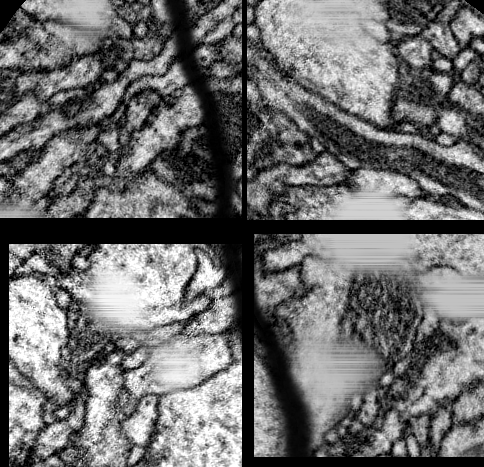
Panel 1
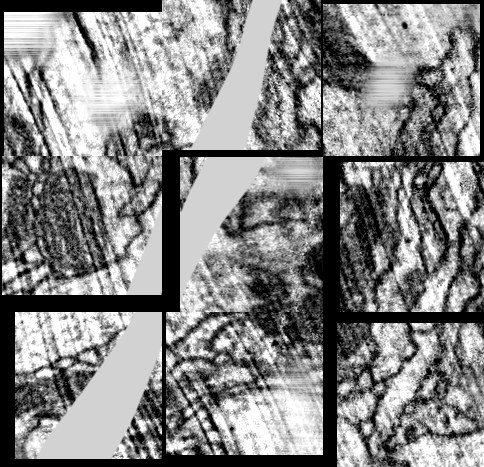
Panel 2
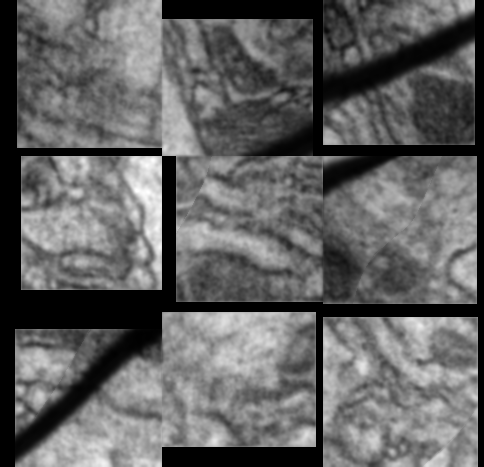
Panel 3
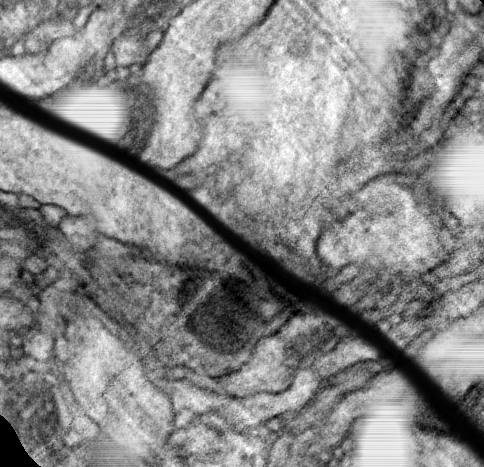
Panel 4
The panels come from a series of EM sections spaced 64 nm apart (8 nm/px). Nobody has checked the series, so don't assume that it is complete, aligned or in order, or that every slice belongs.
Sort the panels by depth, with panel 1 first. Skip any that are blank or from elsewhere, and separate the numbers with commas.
1, 2, 4, 3

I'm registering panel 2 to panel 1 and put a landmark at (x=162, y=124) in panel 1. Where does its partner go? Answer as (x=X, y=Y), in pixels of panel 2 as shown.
(x=407, y=255)

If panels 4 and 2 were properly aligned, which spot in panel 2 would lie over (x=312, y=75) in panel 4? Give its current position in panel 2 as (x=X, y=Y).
(x=164, y=62)

